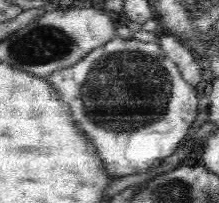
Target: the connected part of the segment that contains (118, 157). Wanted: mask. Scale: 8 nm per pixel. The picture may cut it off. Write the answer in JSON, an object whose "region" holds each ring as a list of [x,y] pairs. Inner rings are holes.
{"region":[[[121,37],[110,40],[74,66],[51,74],[48,80],[54,82],[59,92],[63,92],[63,100],[71,104],[75,120],[83,124],[83,130],[91,132],[91,140],[95,140],[99,152],[103,152],[103,160],[106,160],[107,168],[113,176],[146,172],[149,168],[159,166],[163,158],[171,156],[184,142],[191,124],[199,114],[196,86],[182,78],[179,69],[159,42]]]}

